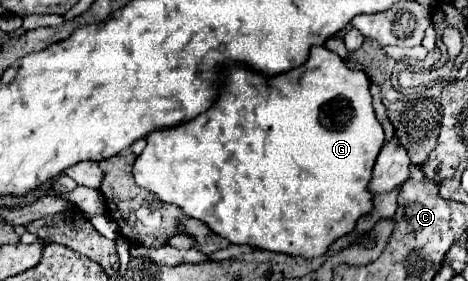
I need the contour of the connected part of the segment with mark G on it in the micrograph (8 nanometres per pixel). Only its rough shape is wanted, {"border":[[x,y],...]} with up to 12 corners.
{"border":[[233,66],[135,182],[231,244],[319,258],[373,208],[369,80]]}

